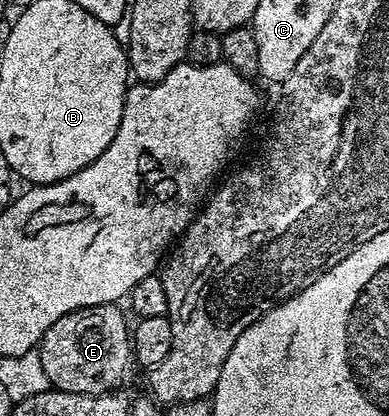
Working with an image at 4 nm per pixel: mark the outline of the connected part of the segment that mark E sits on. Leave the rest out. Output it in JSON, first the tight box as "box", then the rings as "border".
{"box":[38,303,133,395],"border":[[[103,303],[102,305],[94,305],[93,307],[83,307],[82,309],[78,309],[74,313],[66,313],[66,317],[58,317],[58,321],[54,321],[54,325],[50,325],[50,329],[46,329],[46,333],[42,336],[42,338],[40,338],[40,346],[38,350],[39,350],[40,356],[42,357],[42,369],[46,369],[46,377],[48,378],[48,382],[49,384],[51,384],[53,388],[55,388],[55,390],[65,391],[66,393],[78,393],[79,395],[106,395],[106,394],[115,392],[117,388],[119,388],[116,386],[118,386],[119,383],[123,381],[124,374],[126,374],[128,371],[128,363],[130,367],[130,360],[133,358],[132,341],[130,338],[130,323],[127,323],[127,321],[124,320],[124,315],[122,312],[119,311],[120,309],[121,308],[117,306],[117,304],[115,303]]]}

